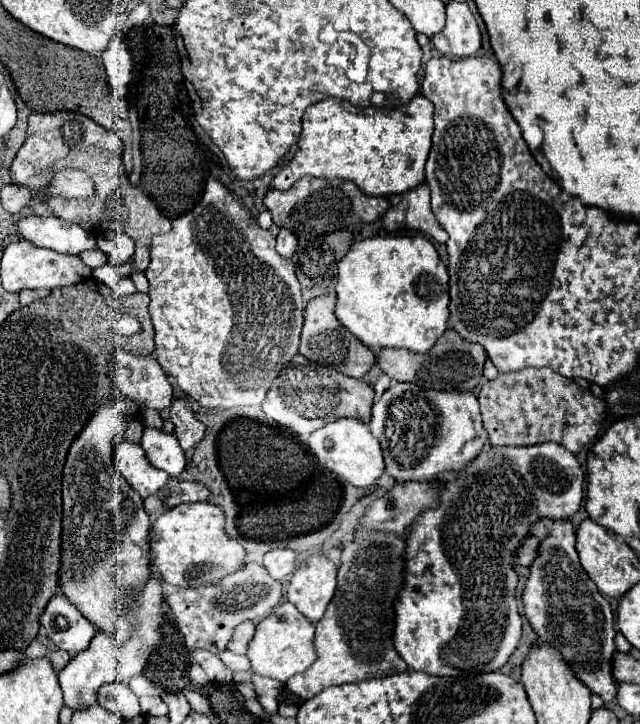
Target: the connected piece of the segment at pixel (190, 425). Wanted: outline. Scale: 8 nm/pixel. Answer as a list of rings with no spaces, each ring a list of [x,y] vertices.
[[[174,400],[170,408],[170,420],[174,424],[174,436],[178,438],[184,452],[194,450],[204,438],[204,424],[194,418],[188,400]]]

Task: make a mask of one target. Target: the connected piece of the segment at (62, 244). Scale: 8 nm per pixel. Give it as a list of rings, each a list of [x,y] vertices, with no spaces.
[[[26,216],[16,224],[20,238],[28,240],[34,246],[50,248],[62,254],[80,254],[96,246],[96,238],[80,228],[78,224],[64,222],[56,216]]]

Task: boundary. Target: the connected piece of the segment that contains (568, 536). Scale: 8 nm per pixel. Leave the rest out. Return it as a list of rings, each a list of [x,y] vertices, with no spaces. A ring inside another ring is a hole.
[[[552,520],[552,528],[548,536],[540,540],[538,556],[530,566],[530,576],[522,590],[524,616],[538,634],[536,646],[554,646],[592,694],[598,694],[604,702],[612,702],[618,690],[618,682],[612,676],[612,656],[616,652],[614,614],[608,600],[582,568],[574,542],[574,524],[570,520]]]

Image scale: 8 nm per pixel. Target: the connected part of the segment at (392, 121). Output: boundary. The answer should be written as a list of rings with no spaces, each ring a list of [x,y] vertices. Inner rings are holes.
[[[418,94],[400,106],[354,106],[348,100],[326,98],[302,116],[302,136],[294,158],[276,174],[270,188],[288,190],[304,176],[352,180],[364,194],[390,196],[424,182],[424,164],[434,132],[434,106]]]

